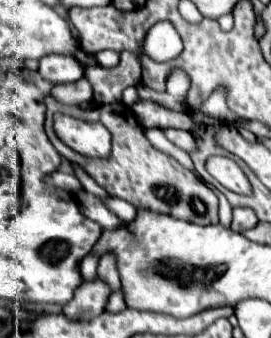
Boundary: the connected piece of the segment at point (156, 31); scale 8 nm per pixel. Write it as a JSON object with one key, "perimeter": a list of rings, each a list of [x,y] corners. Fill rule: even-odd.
{"perimeter":[[[157,22],[145,34],[141,54],[147,54],[147,58],[155,62],[169,62],[177,58],[181,50],[183,50],[183,42],[179,40],[179,34],[169,24]]]}

